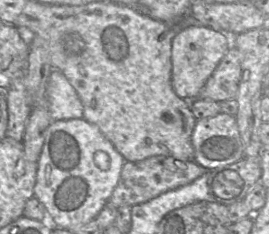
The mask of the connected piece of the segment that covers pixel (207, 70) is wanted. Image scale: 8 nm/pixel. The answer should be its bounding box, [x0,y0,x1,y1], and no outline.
[171,24,231,101]

